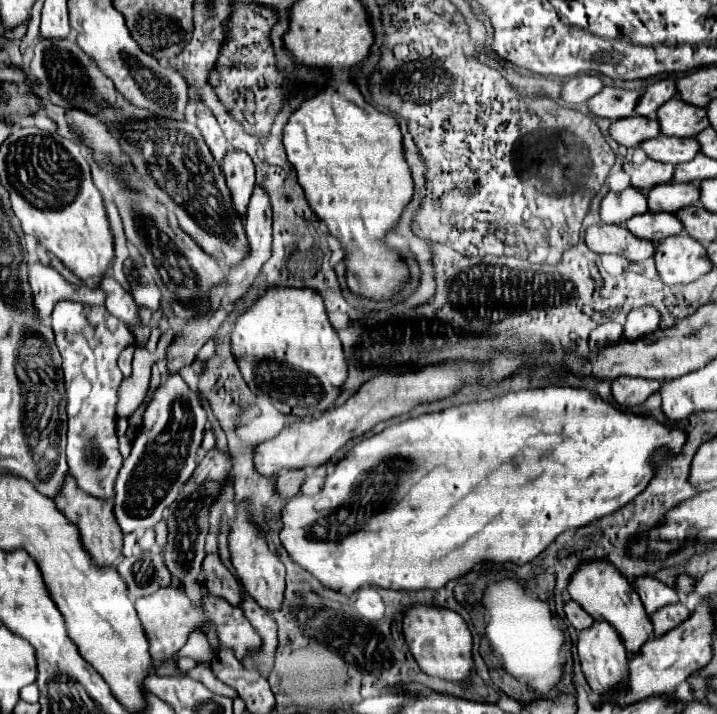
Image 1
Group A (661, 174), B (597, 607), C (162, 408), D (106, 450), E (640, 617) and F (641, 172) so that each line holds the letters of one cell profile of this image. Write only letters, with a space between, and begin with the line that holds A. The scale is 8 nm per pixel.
A F
B E
C
D

